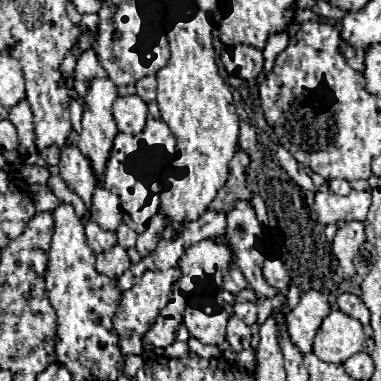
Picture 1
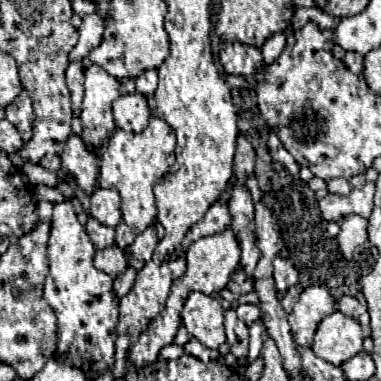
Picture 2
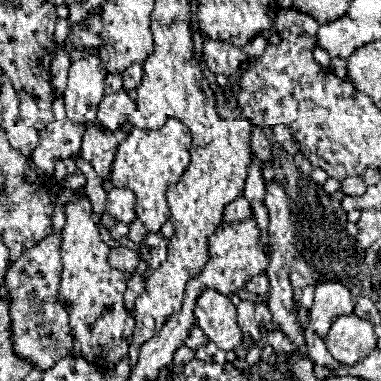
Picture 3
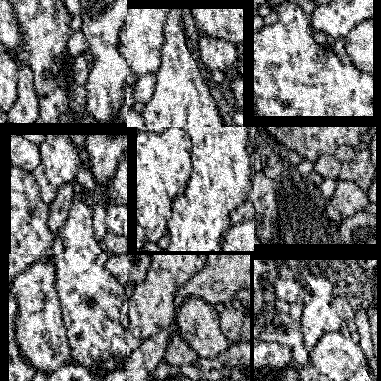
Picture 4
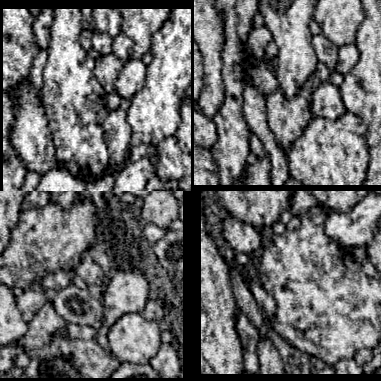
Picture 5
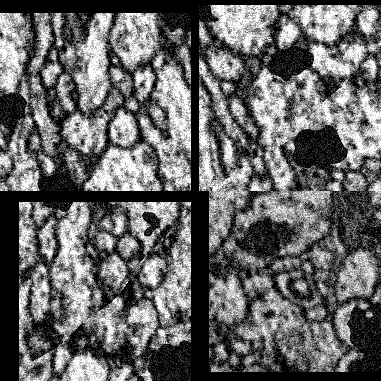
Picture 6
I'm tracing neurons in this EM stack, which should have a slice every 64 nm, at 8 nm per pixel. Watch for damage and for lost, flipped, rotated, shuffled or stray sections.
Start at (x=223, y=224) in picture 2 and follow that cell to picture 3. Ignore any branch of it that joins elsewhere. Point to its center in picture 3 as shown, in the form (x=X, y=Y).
(x=239, y=210)

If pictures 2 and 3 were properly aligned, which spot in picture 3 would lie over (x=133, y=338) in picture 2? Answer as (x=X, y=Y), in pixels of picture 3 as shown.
(x=148, y=338)

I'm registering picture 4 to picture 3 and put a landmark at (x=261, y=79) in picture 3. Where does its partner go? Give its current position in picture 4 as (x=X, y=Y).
(x=261, y=57)

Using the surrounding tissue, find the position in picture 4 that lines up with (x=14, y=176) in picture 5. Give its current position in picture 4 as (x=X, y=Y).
(x=26, y=368)

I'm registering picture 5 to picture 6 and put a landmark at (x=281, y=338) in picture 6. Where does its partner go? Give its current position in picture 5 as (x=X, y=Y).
(x=54, y=353)

